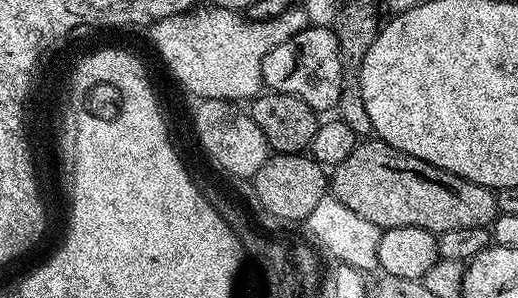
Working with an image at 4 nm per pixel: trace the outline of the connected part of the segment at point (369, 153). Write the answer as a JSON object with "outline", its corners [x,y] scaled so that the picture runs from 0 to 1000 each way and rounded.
{"outline":[[[728,463],[689,483],[635,581],[633,631],[680,718],[695,718],[734,772],[811,758],[840,785],[865,772],[944,765],[963,721],[961,664],[948,634],[780,517]]]}

